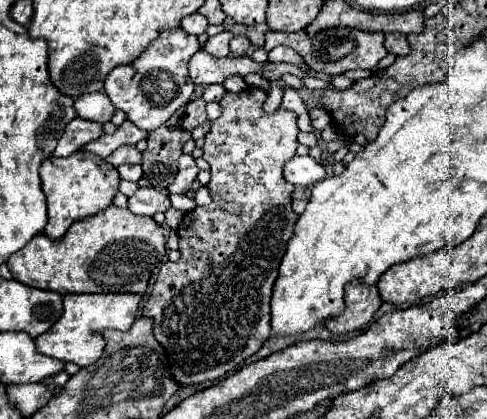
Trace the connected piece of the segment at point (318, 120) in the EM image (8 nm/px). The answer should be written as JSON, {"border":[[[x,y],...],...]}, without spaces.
{"border":[[[316,107],[316,109],[310,111],[310,119],[312,119],[312,127],[314,127],[316,131],[322,131],[322,129],[326,129],[326,127],[330,125],[330,115],[328,115],[328,111],[324,111],[324,109],[320,109],[320,107]]]}

